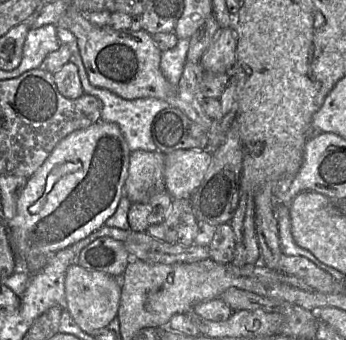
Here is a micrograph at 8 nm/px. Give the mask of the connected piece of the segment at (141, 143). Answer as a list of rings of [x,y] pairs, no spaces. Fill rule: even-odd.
[[[58,28],[57,35],[61,43],[66,44],[72,53],[70,61],[75,63],[78,67],[84,94],[95,96],[102,102],[100,121],[117,124],[132,152],[135,150],[157,151],[157,147],[152,138],[152,123],[162,110],[171,107],[170,104],[164,100],[153,97],[128,100],[108,89],[93,86],[89,81],[83,65],[76,37],[65,28]]]

